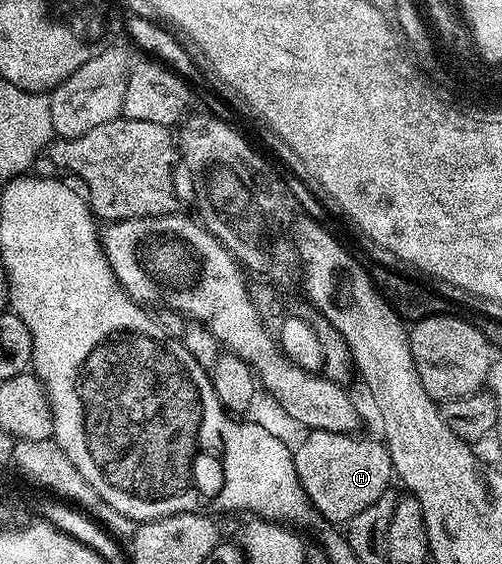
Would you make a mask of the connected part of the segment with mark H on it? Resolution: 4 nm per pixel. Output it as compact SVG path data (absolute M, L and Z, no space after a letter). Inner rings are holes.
M315 429L304 434L301 446L293 453L301 490L308 497L310 506L326 517L326 522L347 523L384 493L390 492L389 480L394 480L389 447L384 440L373 437L357 437L356 432L336 433Z

